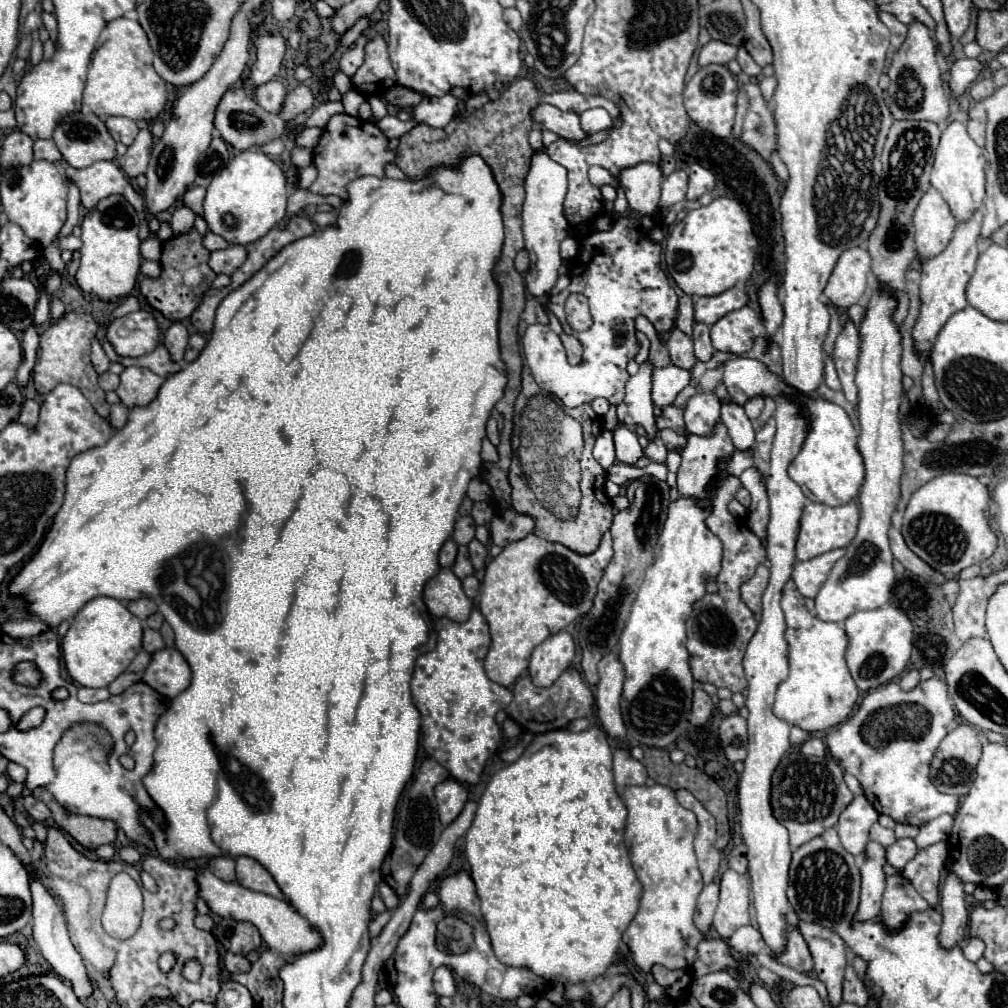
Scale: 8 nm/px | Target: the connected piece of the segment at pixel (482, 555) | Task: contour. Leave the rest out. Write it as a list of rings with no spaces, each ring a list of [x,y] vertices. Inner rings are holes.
[[[472,539],[470,545],[468,545],[468,549],[470,549],[470,561],[472,561],[474,569],[476,569],[476,571],[484,569],[484,567],[486,567],[486,559],[488,559],[486,547],[484,547],[478,539]]]

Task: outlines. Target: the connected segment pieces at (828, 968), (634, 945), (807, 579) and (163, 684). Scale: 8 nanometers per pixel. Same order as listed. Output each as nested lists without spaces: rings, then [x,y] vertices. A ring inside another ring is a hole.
[[[800,921],[798,929],[810,947],[814,959],[814,971],[818,979],[826,985],[832,1007],[836,1007],[842,1001],[842,979],[846,969],[848,947],[836,931],[822,927],[818,923]]]
[[[652,785],[652,787],[624,787],[620,791],[622,801],[626,803],[628,809],[628,821],[626,821],[626,831],[624,831],[624,841],[630,851],[632,865],[636,869],[636,875],[644,887],[642,901],[638,907],[636,917],[632,919],[630,927],[626,929],[622,941],[624,945],[632,951],[632,957],[636,965],[644,971],[650,973],[654,965],[664,965],[666,969],[690,969],[694,959],[696,959],[696,945],[706,939],[706,935],[696,927],[694,923],[694,911],[696,911],[696,899],[704,887],[702,883],[702,873],[696,863],[694,855],[694,837],[696,837],[696,815],[688,809],[684,809],[670,787],[664,785]]]
[[[834,549],[808,561],[798,561],[792,571],[792,579],[802,597],[814,597],[826,581],[832,565],[844,555],[844,549]]]
[[[160,649],[152,655],[144,681],[172,699],[190,685],[190,667],[178,649]]]

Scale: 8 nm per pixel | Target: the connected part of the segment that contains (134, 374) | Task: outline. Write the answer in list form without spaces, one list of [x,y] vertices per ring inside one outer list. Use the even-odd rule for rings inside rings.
[[[126,367],[120,375],[120,387],[116,389],[122,405],[128,409],[132,407],[146,407],[156,397],[158,389],[162,387],[164,377],[142,369],[142,367]]]

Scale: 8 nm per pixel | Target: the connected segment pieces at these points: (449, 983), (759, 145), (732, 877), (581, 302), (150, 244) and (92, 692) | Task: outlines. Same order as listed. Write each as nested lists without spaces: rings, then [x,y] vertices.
[[[438,967],[434,973],[434,991],[442,997],[448,995],[452,997],[456,993],[456,983],[454,983],[454,975],[448,967]]]
[[[746,83],[740,87],[736,105],[734,135],[756,149],[764,159],[776,149],[776,125],[774,117],[764,103],[758,83]]]
[[[726,869],[720,877],[720,903],[714,913],[712,929],[722,939],[728,939],[738,927],[750,923],[748,907],[750,907],[748,877],[732,869]]]
[[[572,293],[566,299],[566,319],[576,331],[584,331],[592,325],[592,315],[588,311],[588,301],[580,293]]]
[[[156,237],[142,241],[140,253],[142,253],[142,257],[144,257],[144,259],[152,259],[152,261],[158,261],[158,259],[160,259],[160,241],[158,241]]]
[[[88,687],[78,689],[78,699],[82,703],[98,703],[98,701],[108,699],[108,697],[110,697],[108,689],[88,689]]]

